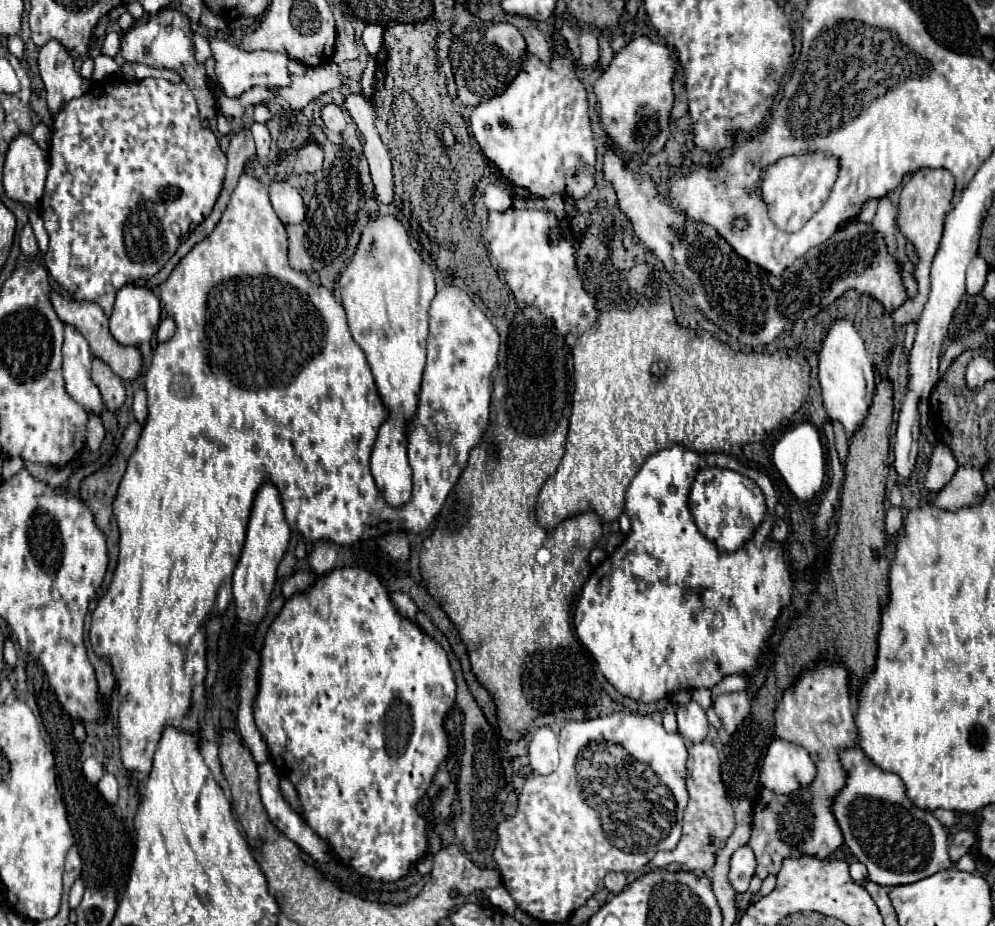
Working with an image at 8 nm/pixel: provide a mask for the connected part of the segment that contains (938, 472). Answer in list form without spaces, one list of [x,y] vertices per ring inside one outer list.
[[[939,443],[931,455],[931,461],[929,461],[929,471],[927,471],[927,477],[923,481],[923,489],[929,491],[929,493],[939,493],[941,489],[945,489],[945,485],[951,481],[951,477],[955,475],[957,471],[957,461],[953,457],[953,453],[949,451],[947,445]]]

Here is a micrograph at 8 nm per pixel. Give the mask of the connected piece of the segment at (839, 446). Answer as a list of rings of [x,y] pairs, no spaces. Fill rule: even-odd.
[[[833,421],[833,431],[835,431],[835,449],[837,449],[839,459],[841,459],[841,463],[843,463],[845,457],[847,457],[849,439],[847,439],[847,433],[845,433],[843,425],[839,425],[839,421]]]

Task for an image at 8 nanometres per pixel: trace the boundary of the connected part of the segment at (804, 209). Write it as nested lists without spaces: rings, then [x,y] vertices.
[[[809,153],[801,157],[785,157],[767,167],[761,179],[761,195],[769,207],[769,217],[783,231],[799,231],[827,201],[829,191],[837,179],[837,161],[823,153]]]

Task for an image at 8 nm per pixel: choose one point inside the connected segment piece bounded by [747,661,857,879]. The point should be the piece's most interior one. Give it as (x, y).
(816, 712)

